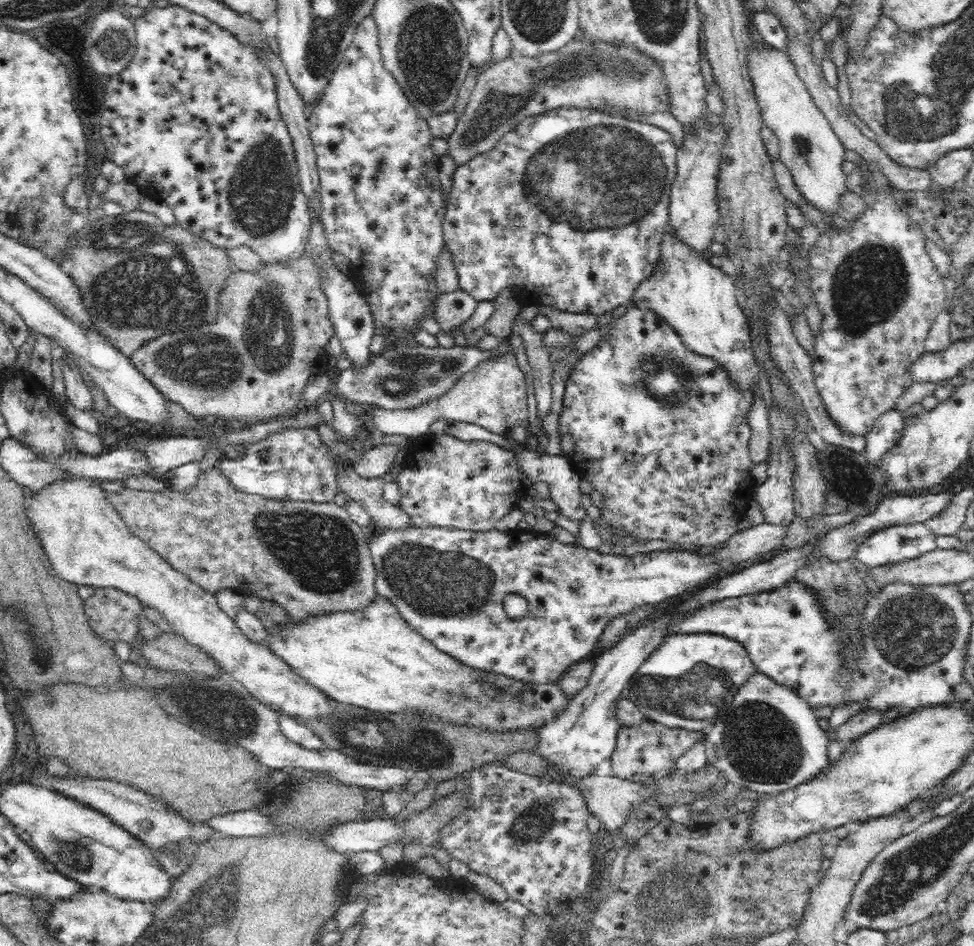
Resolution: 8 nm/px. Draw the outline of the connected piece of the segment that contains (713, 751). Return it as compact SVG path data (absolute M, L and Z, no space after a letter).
M755 668L744 684L733 691L734 698L726 710L721 710L714 726L706 735L706 751L713 775L757 792L775 793L808 780L814 773L828 766L828 741L818 725L810 705L794 690L777 682Z

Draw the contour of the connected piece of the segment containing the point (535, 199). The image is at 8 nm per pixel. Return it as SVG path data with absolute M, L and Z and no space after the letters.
M580 105L572 106L559 106L556 108L549 108L545 111L539 113L530 113L529 115L523 116L519 121L516 121L497 142L497 144L488 150L488 152L482 152L476 154L472 157L467 164L458 165L458 168L454 174L454 185L451 192L450 200L448 206L446 207L446 212L444 218L441 222L441 228L443 229L443 239L445 244L450 245L452 249L452 259L454 259L454 264L459 275L459 289L462 289L464 292L468 293L476 302L483 300L491 300L496 296L496 293L499 290L502 290L504 286L512 286L514 292L518 294L518 300L523 307L535 306L535 305L548 305L566 312L568 314L587 314L588 316L604 316L604 314L619 314L626 307L632 303L636 292L641 288L641 285L650 280L653 272L654 265L662 257L662 246L664 246L664 238L668 232L667 228L669 225L669 205L671 200L672 185L677 181L676 178L679 174L679 148L673 144L673 138L658 126L643 123L642 121L632 121L620 120L618 116L612 116L612 114L606 114L602 112L602 109L598 107L580 107Z

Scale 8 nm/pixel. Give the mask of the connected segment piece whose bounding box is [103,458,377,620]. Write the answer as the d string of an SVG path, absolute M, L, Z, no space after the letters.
M221 458L214 463L212 468L199 470L195 483L185 489L172 489L166 483L165 490L133 490L122 489L119 492L103 492L103 499L111 506L111 509L122 519L124 526L130 531L132 536L136 536L144 541L144 544L151 548L160 558L167 562L174 570L183 572L190 577L190 580L196 584L208 589L210 592L216 592L219 588L229 588L238 590L236 586L242 586L242 592L248 588L251 592L255 592L260 597L268 597L283 606L290 616L294 616L297 620L304 620L310 614L318 614L318 612L334 612L334 609L357 609L368 604L376 595L375 576L376 567L370 552L370 531L365 530L356 521L350 518L348 513L348 504L353 502L352 497L341 491L332 502L316 502L294 499L269 499L261 494L248 494L238 489L228 475L220 469Z

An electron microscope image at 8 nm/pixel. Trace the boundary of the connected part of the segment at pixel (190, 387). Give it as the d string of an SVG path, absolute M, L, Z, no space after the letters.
M306 242L305 249L293 259L278 259L273 261L260 260L259 265L256 265L254 270L242 270L234 268L234 275L228 280L227 288L222 294L222 310L220 310L220 319L208 328L198 328L194 332L174 332L174 334L164 335L166 338L160 340L152 340L148 342L148 346L140 348L140 352L134 354L132 362L134 366L144 376L158 388L165 398L181 404L181 406L190 412L196 419L210 416L215 418L219 415L229 418L240 419L243 418L251 423L263 422L270 418L271 415L282 416L292 415L297 412L296 405L299 400L304 398L304 390L306 384L310 380L312 374L322 374L329 372L329 354L326 352L328 342L336 336L336 325L332 321L330 315L330 301L328 301L328 293L326 293L327 286L327 270L324 265L320 263L320 259L316 257L316 251L310 242Z

